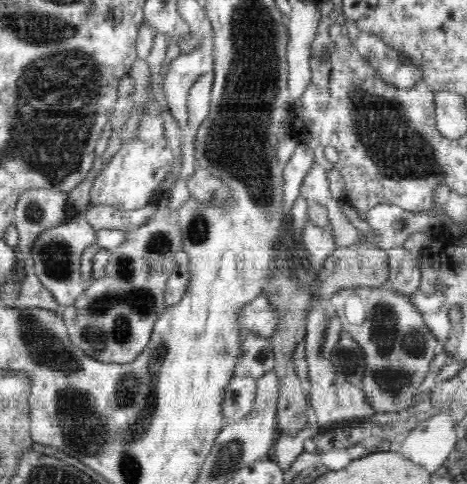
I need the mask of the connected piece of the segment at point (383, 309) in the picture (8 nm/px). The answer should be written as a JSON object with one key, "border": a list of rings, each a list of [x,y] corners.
{"border":[[[387,283],[382,284],[379,287],[354,286],[352,288],[342,288],[342,290],[338,290],[338,292],[336,292],[330,299],[329,305],[330,309],[336,312],[339,316],[343,329],[340,330],[341,339],[337,343],[340,348],[337,350],[336,348],[333,348],[331,354],[328,354],[326,358],[335,367],[336,372],[341,375],[341,378],[354,386],[361,387],[366,393],[367,401],[375,410],[378,410],[378,412],[398,412],[398,410],[404,410],[404,408],[408,408],[410,404],[414,404],[414,396],[416,396],[416,392],[418,392],[418,386],[426,380],[426,376],[428,376],[428,372],[431,369],[431,362],[436,356],[436,349],[439,344],[437,338],[426,326],[421,312],[418,312],[418,309],[409,301],[409,296],[392,291]]]}

